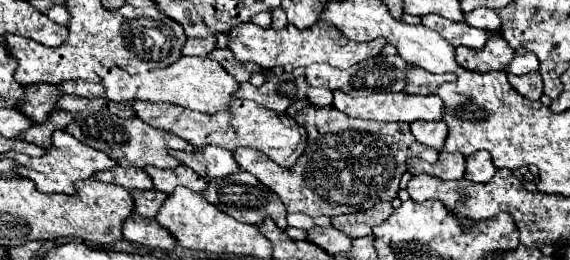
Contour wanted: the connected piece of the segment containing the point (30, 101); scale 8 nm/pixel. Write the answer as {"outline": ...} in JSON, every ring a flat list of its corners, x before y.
{"outline":[[30,84,24,86,26,96,20,104,20,110,32,118,34,122,48,120,48,112,56,110,56,100,60,100,62,92,54,84]]}

